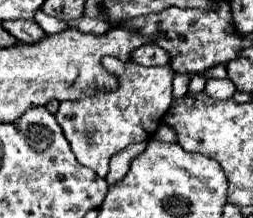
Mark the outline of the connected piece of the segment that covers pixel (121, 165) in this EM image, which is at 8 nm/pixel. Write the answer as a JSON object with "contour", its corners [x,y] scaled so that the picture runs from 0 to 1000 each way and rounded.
{"contour":[[[581,647],[526,656],[526,665],[502,665],[494,683],[462,693],[462,702],[439,720],[439,766],[431,766],[431,794],[423,794],[415,830],[423,830],[423,839],[455,839],[462,821],[486,821],[486,803],[510,784],[518,729],[534,729],[565,683],[581,683],[573,656],[581,656]]]}

